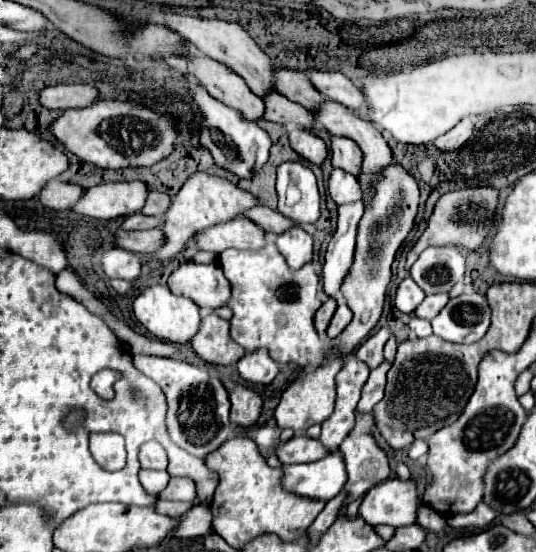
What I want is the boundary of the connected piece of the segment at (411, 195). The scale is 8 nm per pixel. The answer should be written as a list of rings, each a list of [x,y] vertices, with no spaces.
[[[394,164],[390,166],[390,170],[386,170],[386,178],[378,182],[378,194],[374,202],[366,202],[366,212],[358,226],[354,264],[350,268],[350,274],[346,276],[346,298],[350,310],[354,312],[354,320],[342,334],[342,350],[346,350],[346,356],[370,334],[382,314],[386,288],[392,276],[390,266],[394,262],[396,250],[414,226],[414,218],[418,212],[418,196],[420,192],[414,178],[402,166]]]

